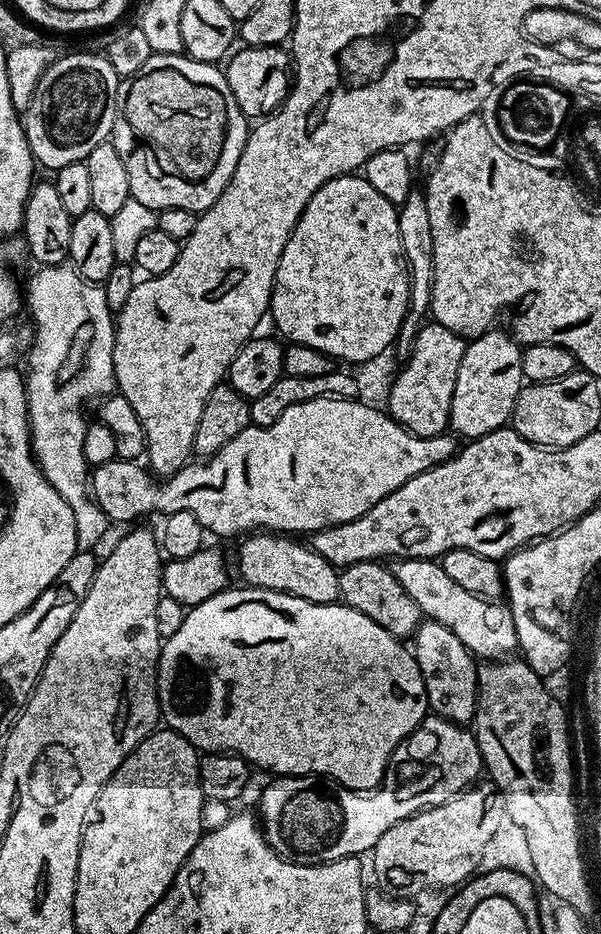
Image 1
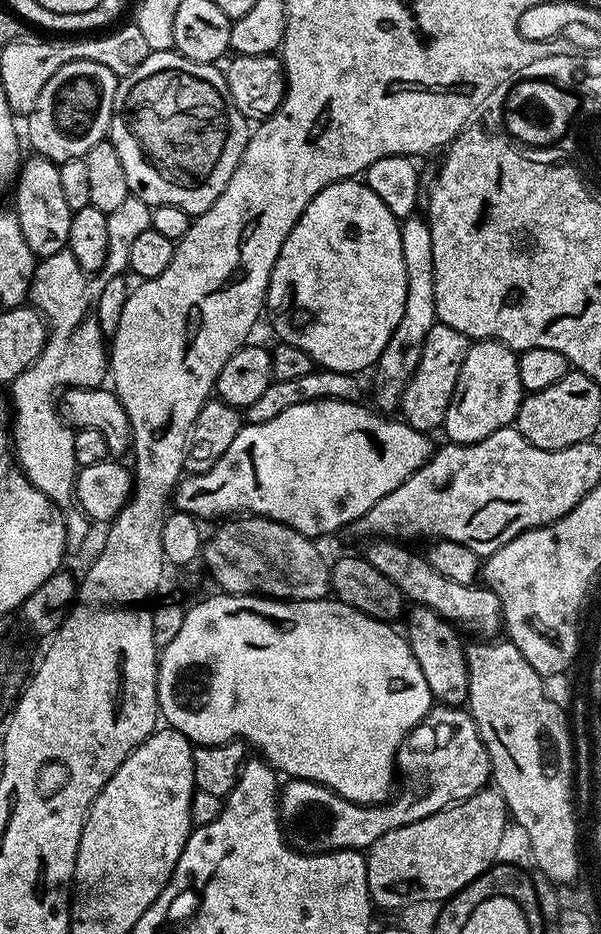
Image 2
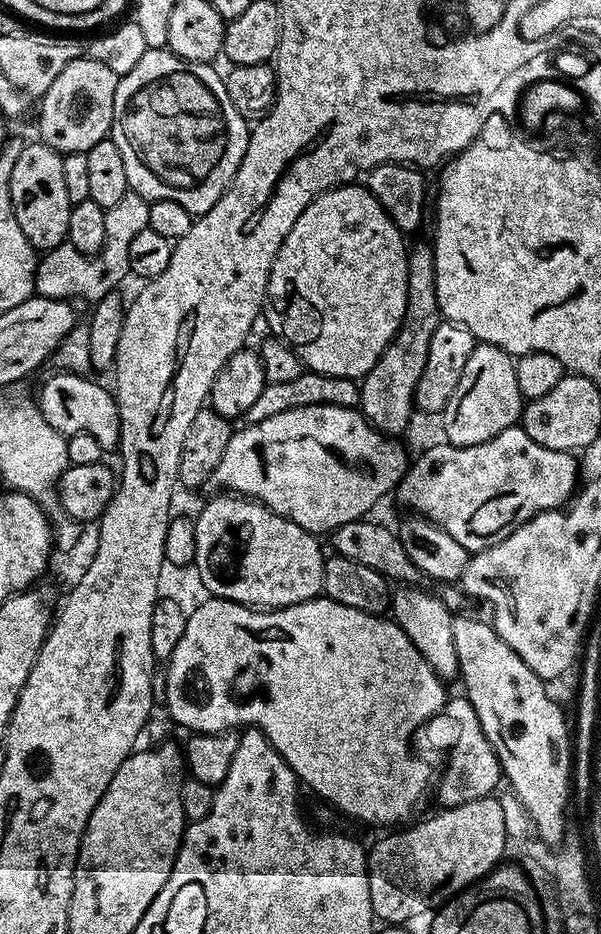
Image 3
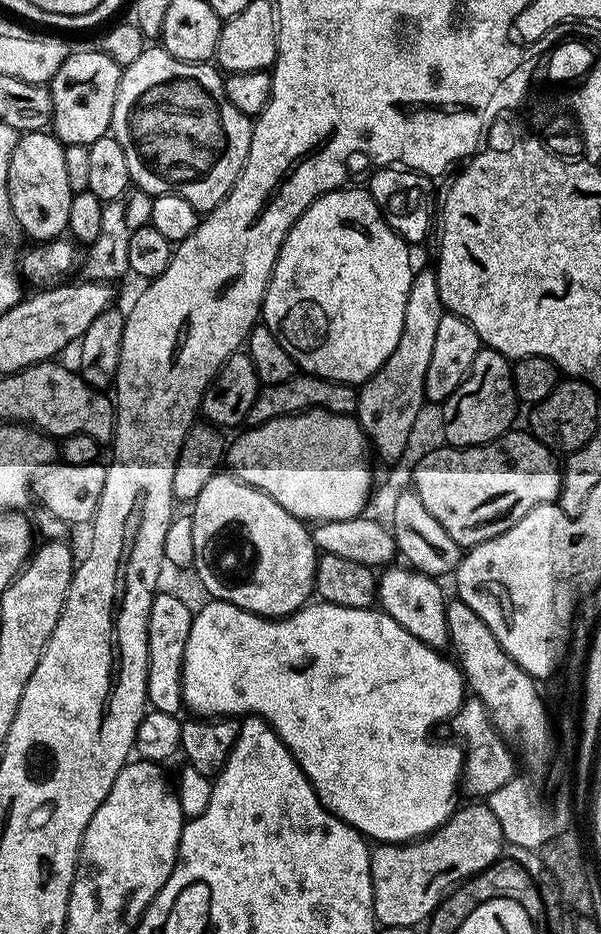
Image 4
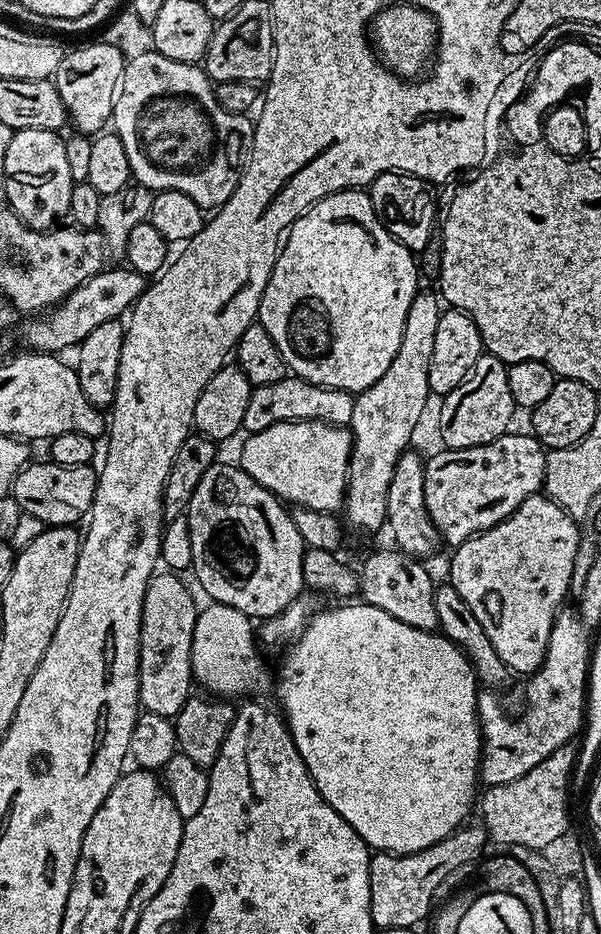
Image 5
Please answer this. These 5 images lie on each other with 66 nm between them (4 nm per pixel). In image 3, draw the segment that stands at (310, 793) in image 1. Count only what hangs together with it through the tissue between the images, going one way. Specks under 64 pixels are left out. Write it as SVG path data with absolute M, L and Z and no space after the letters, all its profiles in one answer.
M457 694L453 700L452 697L445 699L443 709L423 725L423 732L426 743L436 748L448 748L448 769L441 776L439 773L438 787L435 789L443 807L478 802L478 798L486 798L497 791L495 788L502 784L498 754L494 754L486 734L482 734L482 722L478 722L478 714L474 706L470 706L467 696Z

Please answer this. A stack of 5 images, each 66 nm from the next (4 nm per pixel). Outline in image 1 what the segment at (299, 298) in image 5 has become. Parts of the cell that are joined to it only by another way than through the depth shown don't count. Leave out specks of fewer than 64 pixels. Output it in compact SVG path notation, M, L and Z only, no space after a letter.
M349 174L347 176L339 176L333 180L327 180L316 191L314 196L306 202L306 210L302 210L302 214L298 218L298 222L294 226L294 230L280 255L276 281L272 283L270 320L276 323L277 330L281 332L279 335L285 341L301 344L302 346L310 346L322 354L331 356L333 361L340 362L340 360L345 360L346 363L350 364L348 366L357 366L374 357L374 355L381 354L382 350L386 350L387 347L395 345L396 337L399 336L400 327L404 321L404 315L408 313L409 294L408 263L402 250L402 238L398 234L397 205L392 204L386 198L382 198L382 194L378 194L378 190L374 190L374 186L370 186L370 182L365 180L363 175Z

